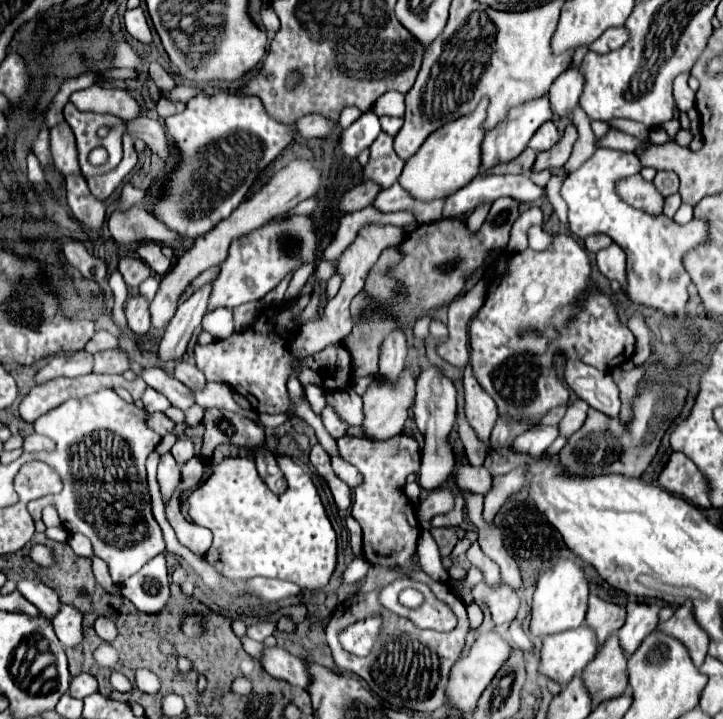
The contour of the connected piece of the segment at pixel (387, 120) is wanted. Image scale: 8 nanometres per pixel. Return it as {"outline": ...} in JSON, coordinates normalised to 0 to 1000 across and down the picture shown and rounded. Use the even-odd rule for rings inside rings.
{"outline":[[[528,161],[526,164],[526,172],[528,172],[528,181],[534,184],[534,186],[539,186],[539,189],[545,189],[553,178],[556,178],[556,164],[539,164],[539,161]]]}

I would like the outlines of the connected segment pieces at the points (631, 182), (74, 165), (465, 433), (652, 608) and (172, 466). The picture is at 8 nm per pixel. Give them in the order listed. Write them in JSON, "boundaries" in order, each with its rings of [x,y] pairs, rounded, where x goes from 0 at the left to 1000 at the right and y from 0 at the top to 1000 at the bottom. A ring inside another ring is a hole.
{"boundaries":[[[[885,242],[871,245],[869,250],[855,256],[855,270],[863,281],[869,281],[877,289],[885,289],[896,298],[916,298],[918,292],[918,275],[905,261],[902,253],[893,253]]],[[[80,170],[77,175],[72,175],[72,217],[75,217],[75,228],[83,234],[83,239],[91,242],[108,242],[108,223],[105,223],[105,195],[100,189],[100,181],[91,170]]],[[[631,526],[628,529],[631,534],[631,542],[633,542],[633,606],[642,618],[642,629],[645,629],[645,637],[653,648],[664,648],[669,643],[669,634],[675,629],[675,620],[667,618],[658,606],[658,601],[653,598],[653,592],[647,590],[645,584],[645,576],[642,576],[642,534],[639,534],[639,526]]],[[[874,834],[866,846],[869,860],[866,868],[855,876],[855,885],[863,907],[871,912],[888,896],[888,890],[910,871],[910,851],[916,840],[910,834]]],[[[235,629],[221,634],[221,645],[219,645],[219,673],[221,673],[221,684],[227,698],[238,690],[238,684],[243,682],[249,668],[249,648],[241,640],[241,634]]]]}

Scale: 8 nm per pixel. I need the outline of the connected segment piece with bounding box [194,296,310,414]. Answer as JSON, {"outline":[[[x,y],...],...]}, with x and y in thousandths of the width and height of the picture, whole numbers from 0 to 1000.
{"outline":[[[418,412],[415,417],[407,417],[396,428],[373,426],[354,445],[351,453],[335,462],[324,462],[313,473],[296,473],[293,478],[285,481],[268,481],[271,509],[282,517],[288,529],[318,534],[329,548],[343,554],[343,559],[354,573],[365,573],[365,576],[398,573],[401,556],[396,548],[396,529],[407,515],[398,490],[398,465],[415,453],[412,437],[426,423],[426,417],[429,412]]]}

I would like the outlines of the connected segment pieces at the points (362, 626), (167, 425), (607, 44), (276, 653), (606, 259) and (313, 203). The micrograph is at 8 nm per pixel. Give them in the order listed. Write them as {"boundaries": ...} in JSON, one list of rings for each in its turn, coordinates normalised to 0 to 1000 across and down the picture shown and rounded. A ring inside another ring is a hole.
{"boundaries":[[[[515,854],[470,876],[467,890],[476,904],[501,915],[515,907],[515,898],[520,896],[520,887],[526,885],[526,871],[528,871],[528,854]]],[[[205,573],[202,576],[202,587],[205,587],[205,592],[213,598],[213,601],[219,601],[221,606],[227,606],[227,604],[232,604],[232,601],[238,601],[241,598],[241,587],[227,576],[227,573]]],[[[858,36],[858,39],[841,39],[827,56],[822,56],[816,61],[816,70],[819,72],[827,72],[827,75],[835,75],[835,72],[844,72],[844,70],[852,70],[852,67],[860,67],[871,53],[871,45],[866,36]]],[[[385,898],[365,901],[365,929],[373,940],[409,951],[420,960],[429,954],[432,946],[432,937],[426,937],[426,926],[420,924],[420,918],[398,910]]],[[[846,339],[838,348],[830,348],[824,353],[824,367],[827,367],[827,376],[841,389],[855,389],[860,403],[866,403],[866,356],[855,339]]],[[[427,275],[418,280],[404,292],[400,292],[393,300],[405,300],[407,298],[426,299],[438,289],[438,278],[436,275]]]]}

